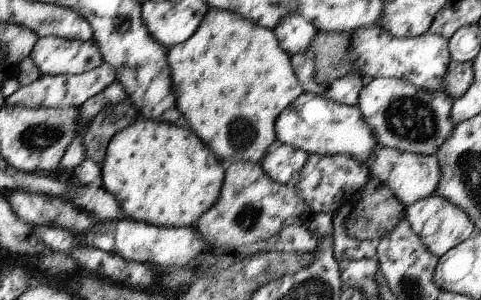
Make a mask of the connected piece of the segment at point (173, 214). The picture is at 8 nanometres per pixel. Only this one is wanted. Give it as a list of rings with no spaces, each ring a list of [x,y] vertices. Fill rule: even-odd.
[[[138,117],[133,125],[112,137],[103,163],[99,166],[102,170],[99,183],[115,198],[120,210],[124,211],[128,218],[164,228],[192,226],[209,211],[219,197],[226,167],[184,125],[178,127],[178,124],[172,125],[170,122],[143,117]]]

